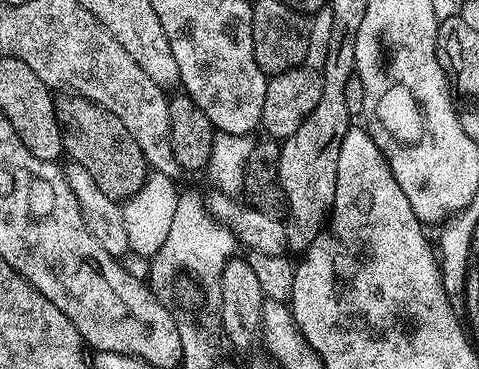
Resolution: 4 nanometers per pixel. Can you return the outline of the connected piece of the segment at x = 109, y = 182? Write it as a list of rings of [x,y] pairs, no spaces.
[[[77,98],[72,102],[76,103],[60,101],[56,104],[64,155],[72,158],[71,162],[75,166],[86,169],[86,173],[94,177],[98,189],[102,189],[106,197],[123,201],[138,193],[138,189],[142,189],[142,185],[148,180],[150,168],[129,130],[114,113],[88,99]]]

